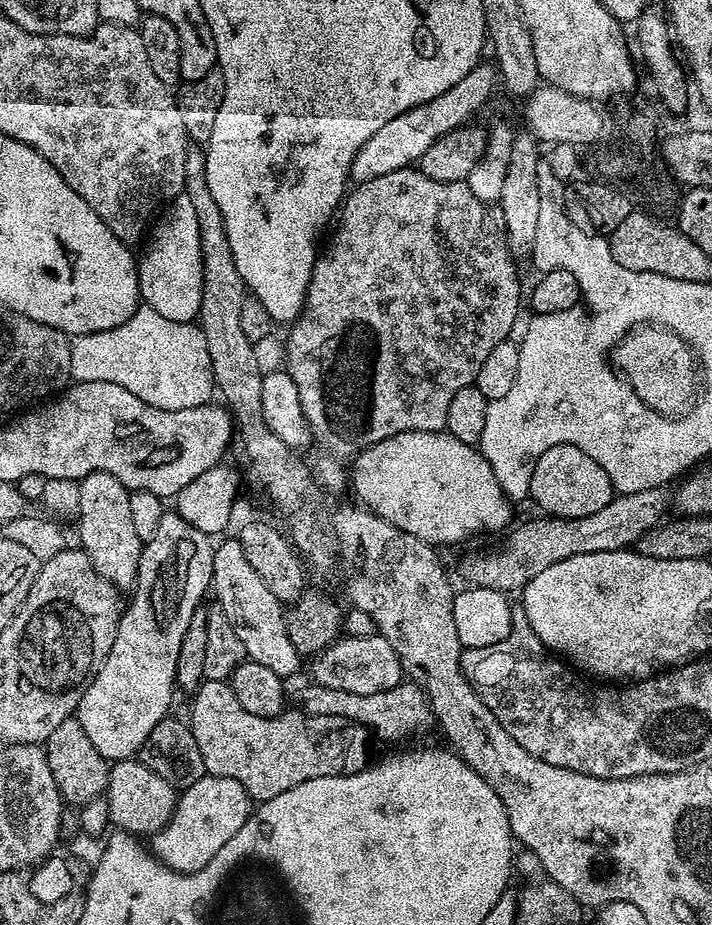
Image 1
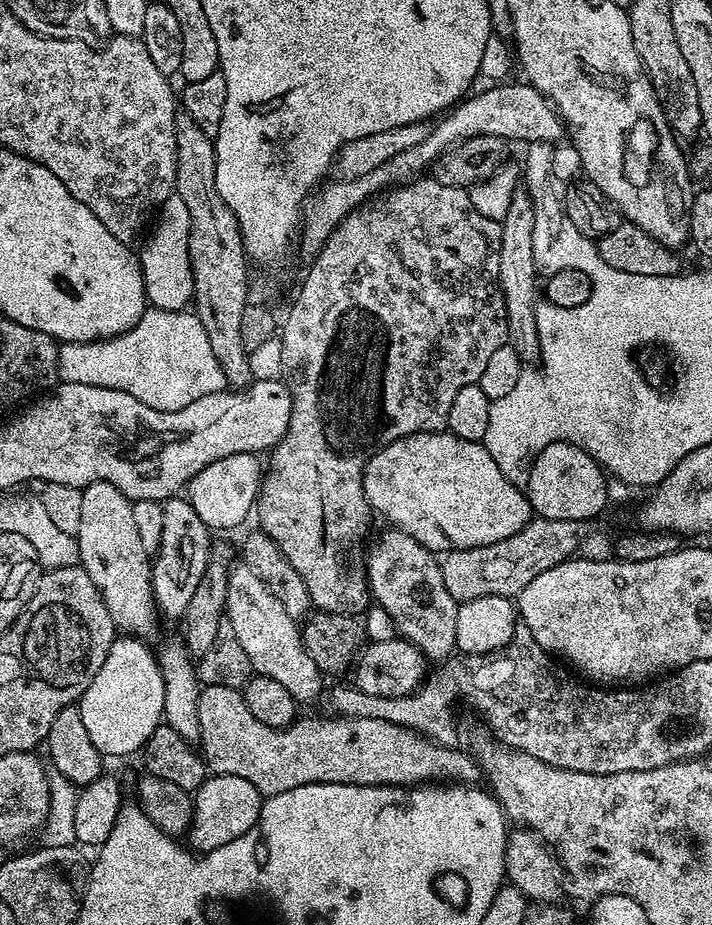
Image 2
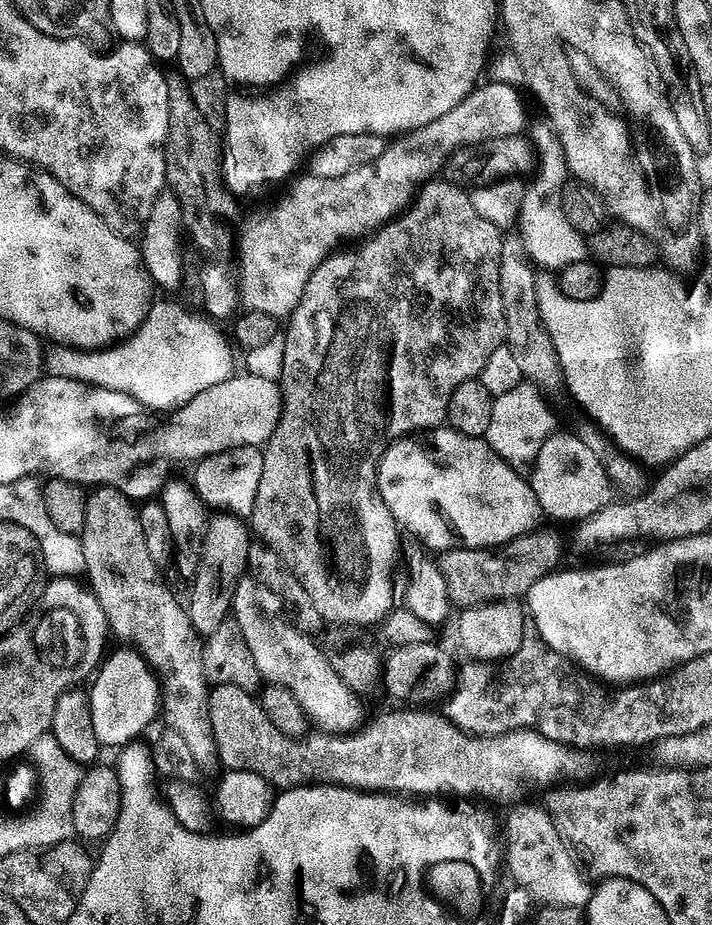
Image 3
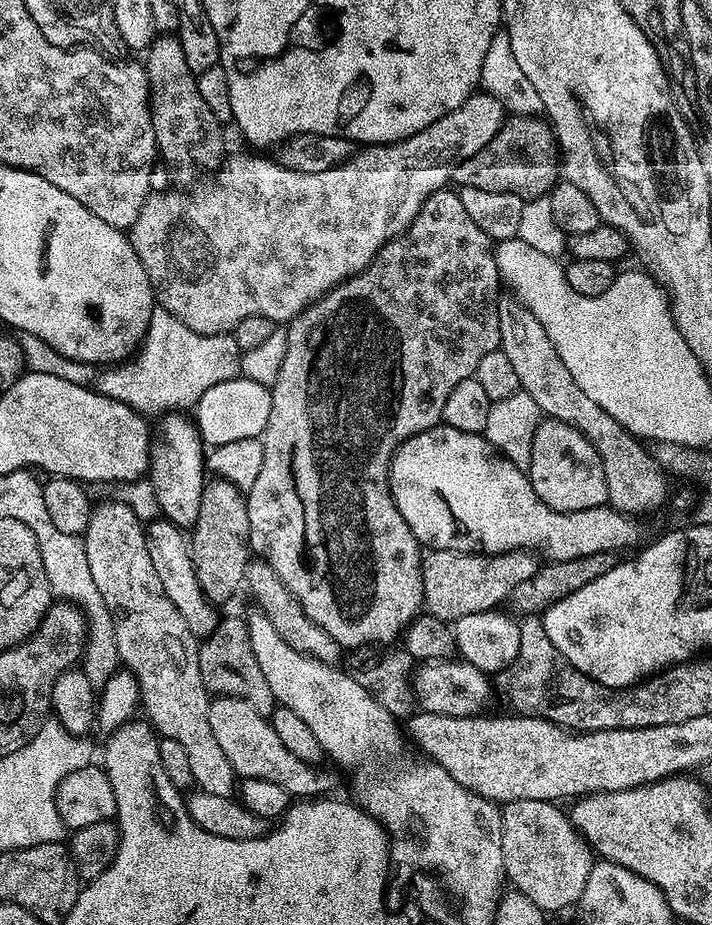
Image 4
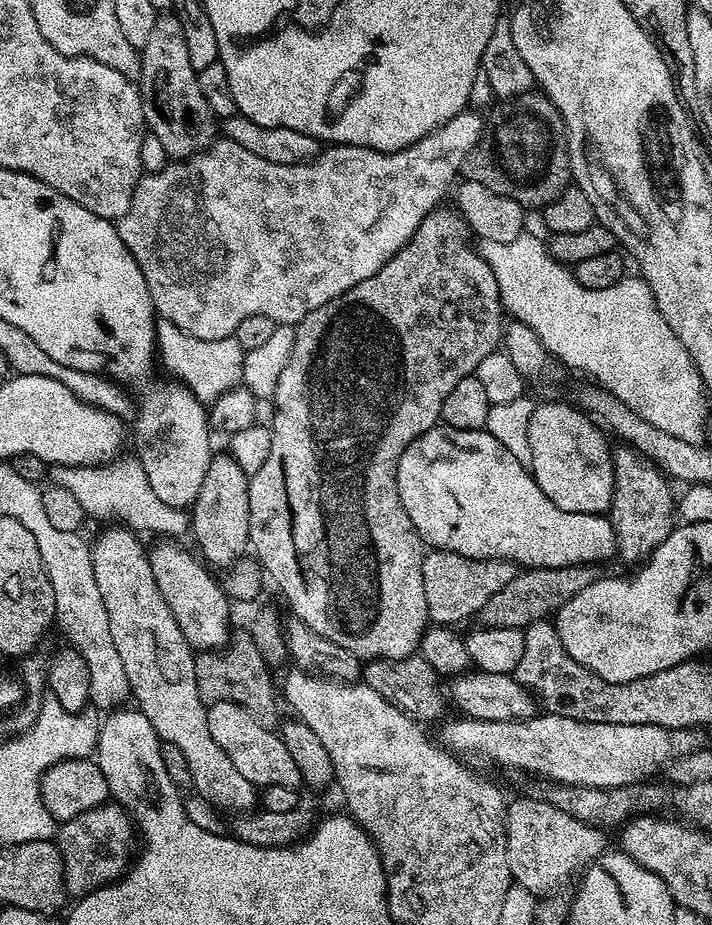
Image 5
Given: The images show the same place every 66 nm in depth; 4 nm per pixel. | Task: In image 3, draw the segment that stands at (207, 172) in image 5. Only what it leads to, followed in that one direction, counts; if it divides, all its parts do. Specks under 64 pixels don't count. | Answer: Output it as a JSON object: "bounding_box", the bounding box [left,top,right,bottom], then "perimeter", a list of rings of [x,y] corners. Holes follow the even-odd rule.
{"bounding_box":[238,82,524,318],"perimeter":[[[491,82],[481,83],[473,88],[472,93],[454,110],[442,114],[442,118],[434,118],[434,122],[426,122],[426,126],[413,128],[411,132],[397,135],[372,164],[363,164],[350,174],[342,174],[342,178],[318,178],[311,174],[297,175],[291,181],[292,193],[277,202],[276,208],[256,216],[244,228],[240,236],[240,278],[238,277],[238,300],[247,311],[261,311],[277,318],[291,316],[300,304],[306,290],[306,282],[314,274],[314,270],[341,247],[343,240],[363,241],[372,235],[377,228],[383,227],[389,220],[395,220],[409,204],[417,192],[429,180],[439,177],[448,160],[457,155],[467,144],[479,146],[486,140],[506,138],[523,133],[524,104],[520,101],[519,91],[506,84]]]}

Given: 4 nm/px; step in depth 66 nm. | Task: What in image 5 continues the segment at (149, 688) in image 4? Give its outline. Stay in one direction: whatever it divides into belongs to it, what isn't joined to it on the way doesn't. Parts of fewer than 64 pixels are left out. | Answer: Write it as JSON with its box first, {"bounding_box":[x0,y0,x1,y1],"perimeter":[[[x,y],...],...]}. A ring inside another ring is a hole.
{"bounding_box":[91,527,258,814],"perimeter":[[[108,527],[112,528],[106,529],[96,541],[91,541],[92,565],[102,602],[106,602],[106,614],[110,614],[110,634],[114,634],[114,647],[122,658],[122,670],[128,679],[131,699],[136,699],[135,707],[146,714],[146,718],[150,718],[150,726],[154,726],[161,741],[182,750],[186,763],[190,765],[194,792],[202,799],[209,800],[216,808],[225,808],[236,814],[251,813],[258,804],[258,789],[255,784],[246,782],[242,774],[238,774],[234,762],[230,762],[230,757],[223,752],[222,746],[218,746],[218,742],[214,742],[214,737],[210,734],[206,701],[198,694],[196,685],[194,650],[186,642],[182,630],[178,630],[178,622],[174,614],[170,614],[170,606],[166,606],[166,598],[162,598],[158,582],[154,582],[154,570],[150,570],[146,548],[140,545],[141,537],[130,528]]]}

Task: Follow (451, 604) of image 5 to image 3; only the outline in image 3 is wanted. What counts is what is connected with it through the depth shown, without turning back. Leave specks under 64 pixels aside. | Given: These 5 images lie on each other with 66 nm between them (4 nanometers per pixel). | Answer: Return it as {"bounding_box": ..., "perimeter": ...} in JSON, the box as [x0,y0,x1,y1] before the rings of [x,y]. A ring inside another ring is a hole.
{"bounding_box":[438,530,560,609],"perimeter":[[[537,530],[514,538],[499,550],[491,548],[450,548],[438,556],[438,567],[446,584],[446,594],[457,609],[492,604],[496,600],[523,597],[536,580],[557,571],[560,542],[550,532]]]}

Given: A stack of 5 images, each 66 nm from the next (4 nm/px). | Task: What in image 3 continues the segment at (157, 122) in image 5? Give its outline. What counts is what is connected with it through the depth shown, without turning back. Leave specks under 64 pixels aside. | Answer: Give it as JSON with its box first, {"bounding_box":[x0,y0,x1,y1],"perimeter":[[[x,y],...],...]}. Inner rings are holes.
{"bounding_box":[164,74,236,252],"perimeter":[[[179,74],[169,75],[168,79],[168,143],[166,145],[166,151],[164,153],[164,161],[166,162],[166,174],[168,179],[166,181],[167,187],[172,191],[173,194],[178,198],[180,203],[180,214],[182,217],[183,227],[186,229],[187,235],[188,232],[192,235],[192,240],[201,248],[204,252],[220,252],[224,247],[227,246],[228,240],[224,234],[224,223],[227,220],[232,220],[236,216],[236,200],[233,193],[230,191],[227,184],[224,183],[224,173],[222,171],[222,136],[217,129],[214,129],[210,126],[210,122],[206,122],[206,118],[202,118],[202,114],[198,114],[198,106],[194,106],[194,98],[190,94],[188,89],[188,84],[186,83],[183,76]]]}

